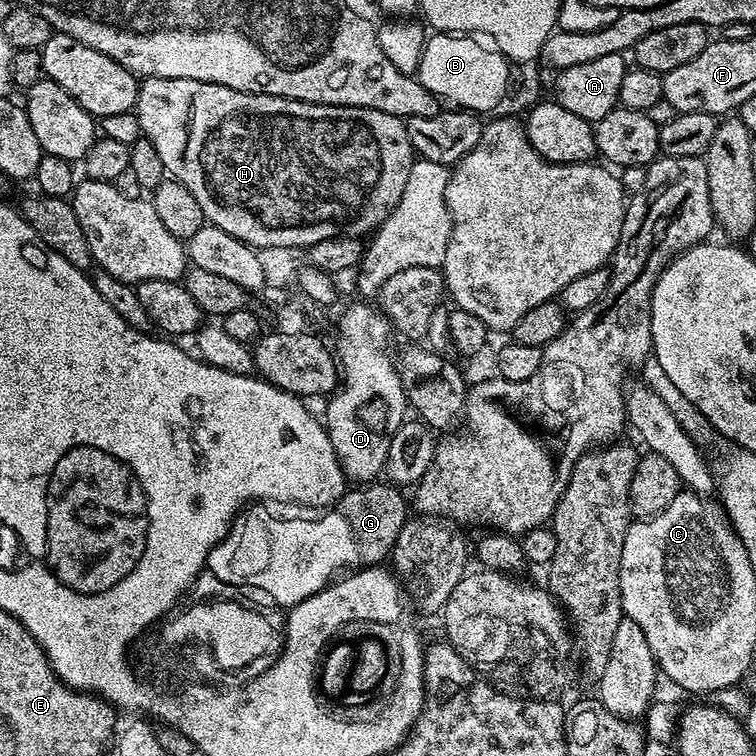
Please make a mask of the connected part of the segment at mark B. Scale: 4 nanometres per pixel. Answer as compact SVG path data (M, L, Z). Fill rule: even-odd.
M433 33L425 41L416 77L437 99L448 100L465 111L491 113L506 94L512 68L498 50L488 50L474 40L477 39L466 34Z

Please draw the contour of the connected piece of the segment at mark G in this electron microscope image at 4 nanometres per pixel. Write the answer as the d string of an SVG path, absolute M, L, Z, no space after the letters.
M372 482L347 491L344 496L326 510L329 516L340 516L348 524L348 536L356 544L356 566L380 566L392 555L396 540L405 531L406 504L395 485Z

